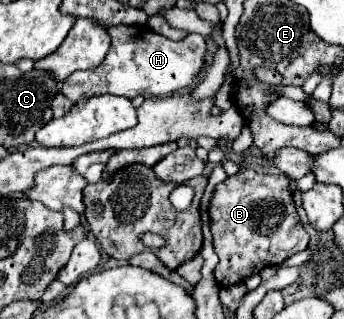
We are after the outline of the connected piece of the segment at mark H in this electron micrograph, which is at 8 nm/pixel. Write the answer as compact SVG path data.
M110 25L108 35L110 51L106 53L104 63L96 69L76 71L64 79L62 93L70 101L78 103L104 93L128 99L134 99L136 95L166 97L196 85L206 57L206 41L202 35L188 35L182 41L170 41L140 25Z

